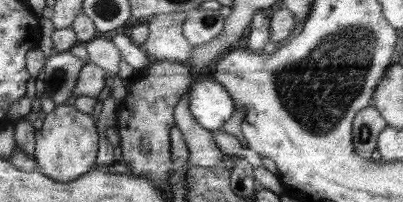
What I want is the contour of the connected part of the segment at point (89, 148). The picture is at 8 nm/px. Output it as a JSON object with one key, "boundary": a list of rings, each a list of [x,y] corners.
{"boundary":[[[73,104],[56,105],[50,114],[45,116],[44,125],[35,132],[36,171],[68,182],[95,168],[99,149],[97,126],[90,115],[83,114]]]}

